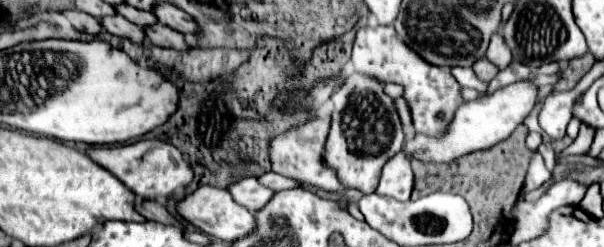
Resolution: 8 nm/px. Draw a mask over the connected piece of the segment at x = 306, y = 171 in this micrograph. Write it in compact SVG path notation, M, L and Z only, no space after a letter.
M314 116L314 118L310 118L308 122L304 122L300 126L294 126L290 130L282 132L282 134L276 134L270 140L270 164L272 164L272 172L276 172L280 176L290 176L294 180L302 180L302 182L308 182L308 184L314 184L314 186L320 186L324 190L342 192L346 198L358 200L360 192L344 188L338 182L336 174L322 164L322 152L324 152L324 142L328 138L328 130L330 130L330 118Z

